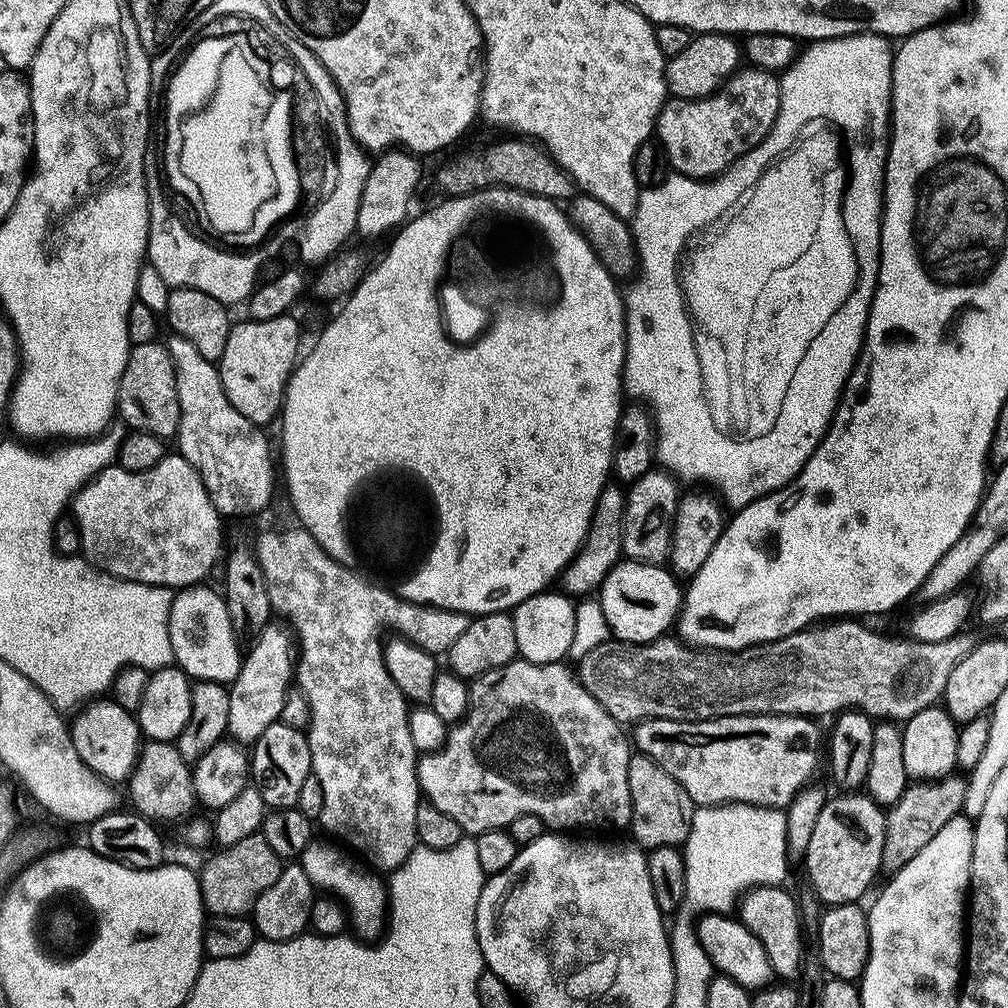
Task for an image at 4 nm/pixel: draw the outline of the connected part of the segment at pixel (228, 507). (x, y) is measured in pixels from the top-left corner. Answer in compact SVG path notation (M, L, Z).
M172 334L166 340L178 378L180 399L179 455L183 456L202 478L221 517L256 516L272 504L276 492L278 468L272 465L272 444L263 427L238 414L226 398L220 369L212 364L186 338Z

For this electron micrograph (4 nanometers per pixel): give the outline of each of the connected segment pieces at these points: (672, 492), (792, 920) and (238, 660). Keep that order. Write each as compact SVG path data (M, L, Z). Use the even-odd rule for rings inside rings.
M653 470L627 489L624 554L629 561L663 565L671 557L672 535L682 499L679 487L681 488L681 485L671 472Z
M757 886L744 893L738 904L738 919L740 923L747 926L750 934L762 942L766 954L770 958L770 966L781 981L792 982L792 979L800 972L800 955L804 952L804 936L800 933L800 908L796 905L796 900L785 889L780 886Z
M208 587L186 588L175 593L168 622L172 658L175 667L181 668L192 682L231 686L245 657L236 641L238 631L231 624L225 597Z

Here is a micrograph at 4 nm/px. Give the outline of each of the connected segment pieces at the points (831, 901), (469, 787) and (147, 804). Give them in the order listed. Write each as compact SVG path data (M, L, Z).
M840 794L837 800L829 799L818 817L814 834L809 839L803 853L804 864L808 867L808 880L816 891L818 899L824 906L837 908L843 904L860 904L863 896L872 888L872 882L884 863L884 847L886 846L886 826L888 818L885 809L872 801L867 794Z
M518 658L505 668L494 670L485 676L479 676L471 681L468 706L463 713L460 725L453 727L448 733L444 745L436 752L430 752L419 757L416 765L416 777L420 780L420 791L423 799L442 812L448 819L461 827L464 834L475 838L484 832L498 832L507 829L508 824L520 820L523 816L533 816L545 824L545 829L556 834L576 834L579 828L624 828L632 827L632 799L630 798L630 762L634 755L633 745L630 743L625 729L615 720L604 707L588 693L580 683L580 677L575 671L568 669L567 663L531 664L529 660Z
M149 743L141 753L141 760L128 783L133 809L144 819L155 823L174 822L192 813L198 806L192 771L183 760L177 745Z

